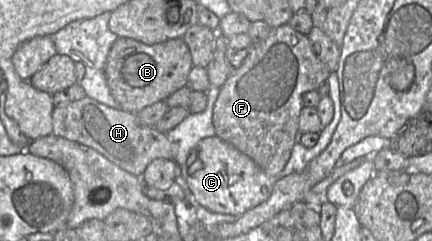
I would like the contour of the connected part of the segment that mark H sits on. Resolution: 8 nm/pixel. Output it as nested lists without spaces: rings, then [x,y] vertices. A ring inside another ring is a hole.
[[[88,96],[65,105],[55,107],[52,113],[52,123],[52,133],[54,135],[93,148],[121,169],[137,177],[142,177],[146,167],[153,160],[158,158],[174,159],[176,156],[177,144],[171,142],[166,136],[166,133],[158,131],[153,126],[145,126],[141,124],[136,114],[111,108],[92,98],[89,98]]]

